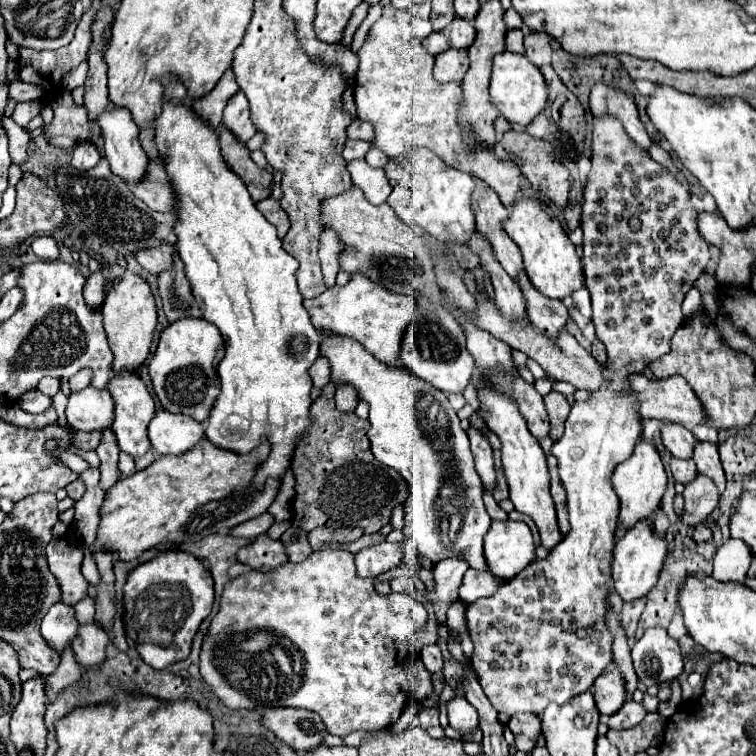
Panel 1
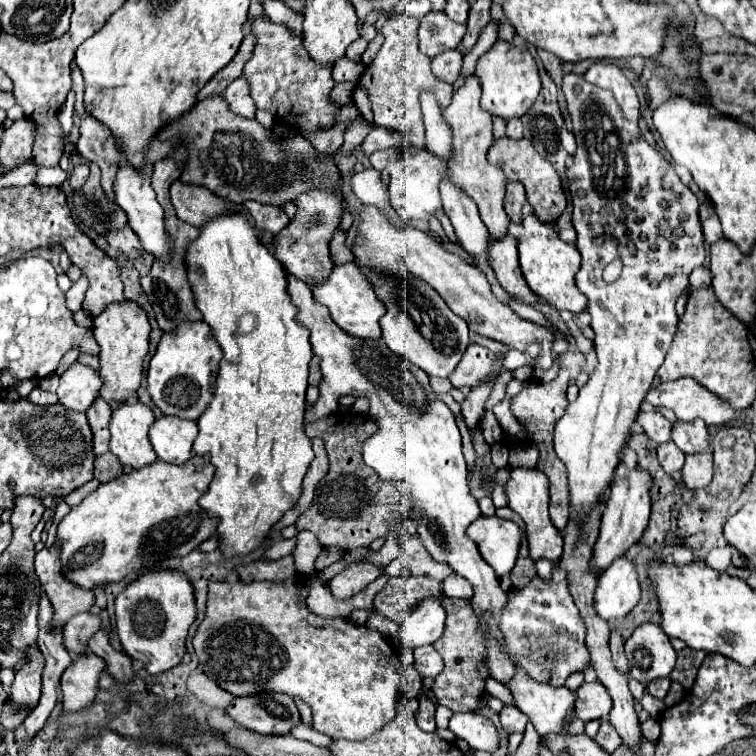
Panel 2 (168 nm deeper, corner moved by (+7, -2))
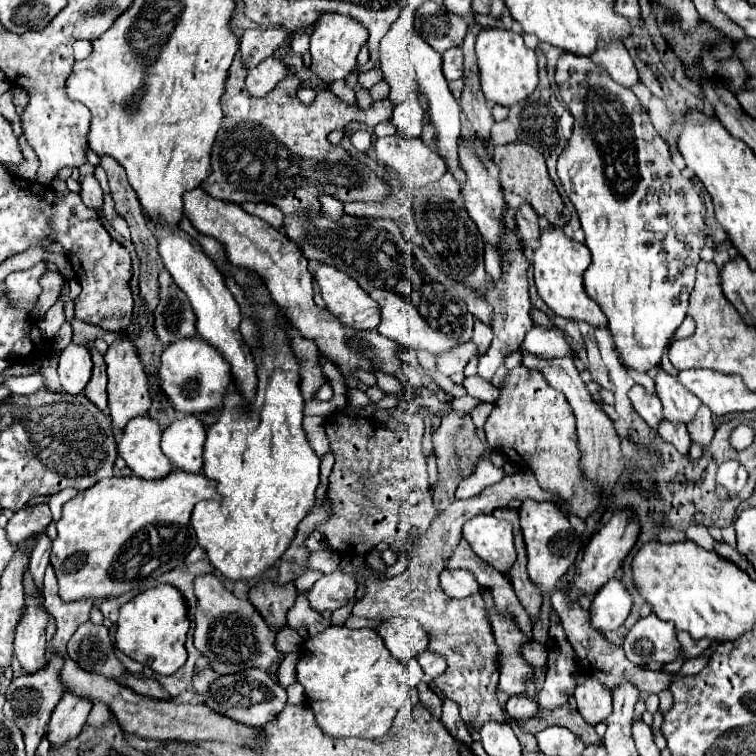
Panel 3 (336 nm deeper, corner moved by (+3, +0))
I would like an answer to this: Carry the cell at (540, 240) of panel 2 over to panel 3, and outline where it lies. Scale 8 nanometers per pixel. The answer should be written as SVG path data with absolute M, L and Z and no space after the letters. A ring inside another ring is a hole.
M544 227L540 233L540 245L534 249L534 279L538 287L538 295L544 303L560 317L588 321L590 325L606 325L606 317L598 303L594 303L582 285L582 273L590 265L590 251L586 245L572 241L556 227Z

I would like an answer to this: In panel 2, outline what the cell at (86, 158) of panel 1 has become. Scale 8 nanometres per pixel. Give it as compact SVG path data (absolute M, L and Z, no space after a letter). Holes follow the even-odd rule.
M84 163L78 165L78 167L74 167L72 175L68 177L72 191L80 191L80 189L84 187L84 183L86 183L86 179L88 179L88 173L90 173L90 169L88 169L88 165L84 165Z

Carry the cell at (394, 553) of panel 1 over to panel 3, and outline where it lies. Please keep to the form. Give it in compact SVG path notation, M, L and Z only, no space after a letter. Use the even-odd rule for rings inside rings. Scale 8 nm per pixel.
M334 571L330 575L324 575L314 583L310 589L310 605L314 611L334 611L344 605L348 605L358 591L358 581L354 575L348 575L344 571Z

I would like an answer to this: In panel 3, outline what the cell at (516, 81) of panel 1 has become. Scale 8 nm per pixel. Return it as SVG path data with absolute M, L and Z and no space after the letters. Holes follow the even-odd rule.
M482 29L476 39L476 55L480 67L482 93L488 101L504 107L518 105L538 87L538 57L534 49L528 49L520 33L506 29Z

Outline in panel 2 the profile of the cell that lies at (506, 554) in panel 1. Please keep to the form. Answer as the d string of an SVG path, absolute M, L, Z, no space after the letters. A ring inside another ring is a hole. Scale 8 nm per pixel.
M496 515L478 517L466 529L466 535L476 543L480 555L498 577L512 571L520 547L520 529L514 521L500 519Z

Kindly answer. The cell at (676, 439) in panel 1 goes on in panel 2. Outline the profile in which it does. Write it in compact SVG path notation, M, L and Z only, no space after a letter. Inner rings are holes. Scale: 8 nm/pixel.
M642 407L636 421L652 441L656 441L656 443L670 441L672 423L660 411L656 411L652 407Z

